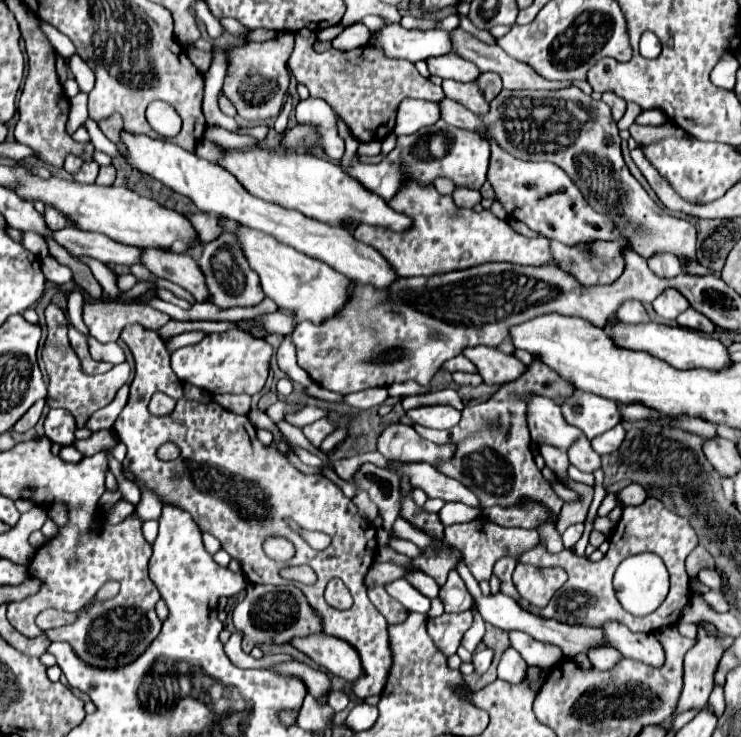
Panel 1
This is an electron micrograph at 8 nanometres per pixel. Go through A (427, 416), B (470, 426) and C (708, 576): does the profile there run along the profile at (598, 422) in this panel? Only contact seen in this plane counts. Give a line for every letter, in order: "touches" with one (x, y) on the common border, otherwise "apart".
A: apart
B: touches (566, 396)
C: apart

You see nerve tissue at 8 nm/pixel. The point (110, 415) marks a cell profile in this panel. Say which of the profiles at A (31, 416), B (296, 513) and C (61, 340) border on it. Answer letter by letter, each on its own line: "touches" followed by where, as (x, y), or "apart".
A: apart
B: touches (124, 406)
C: touches (105, 405)

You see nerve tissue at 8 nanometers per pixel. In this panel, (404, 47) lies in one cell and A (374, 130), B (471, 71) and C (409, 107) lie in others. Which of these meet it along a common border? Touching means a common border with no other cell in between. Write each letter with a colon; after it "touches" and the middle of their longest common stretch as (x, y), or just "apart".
A: touches (387, 55)
B: touches (440, 55)
C: apart

